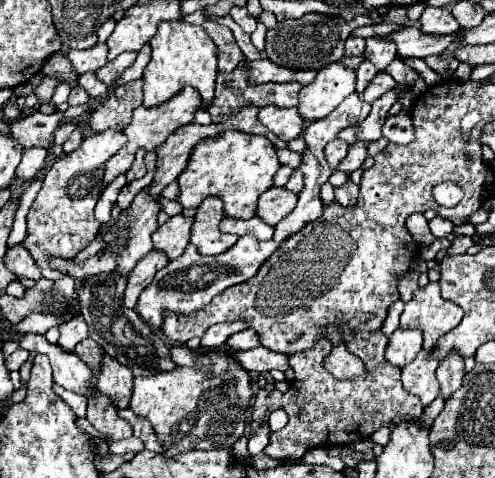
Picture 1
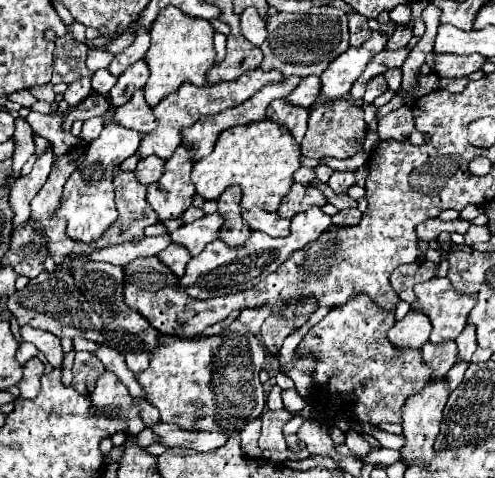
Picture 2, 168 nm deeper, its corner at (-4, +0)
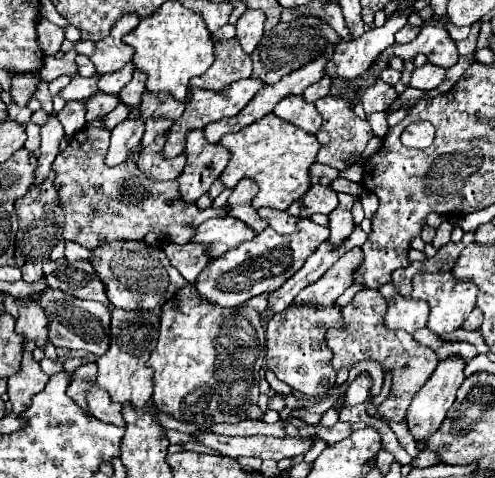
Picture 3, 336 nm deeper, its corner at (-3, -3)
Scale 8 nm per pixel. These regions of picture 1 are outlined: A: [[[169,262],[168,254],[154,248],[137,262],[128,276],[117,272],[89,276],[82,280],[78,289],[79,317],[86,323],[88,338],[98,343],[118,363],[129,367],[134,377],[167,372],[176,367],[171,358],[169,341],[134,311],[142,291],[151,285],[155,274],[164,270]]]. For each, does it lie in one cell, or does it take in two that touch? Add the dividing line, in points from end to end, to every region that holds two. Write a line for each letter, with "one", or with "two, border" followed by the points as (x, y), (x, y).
A: two, border (128, 276), (123, 302), (133, 309)

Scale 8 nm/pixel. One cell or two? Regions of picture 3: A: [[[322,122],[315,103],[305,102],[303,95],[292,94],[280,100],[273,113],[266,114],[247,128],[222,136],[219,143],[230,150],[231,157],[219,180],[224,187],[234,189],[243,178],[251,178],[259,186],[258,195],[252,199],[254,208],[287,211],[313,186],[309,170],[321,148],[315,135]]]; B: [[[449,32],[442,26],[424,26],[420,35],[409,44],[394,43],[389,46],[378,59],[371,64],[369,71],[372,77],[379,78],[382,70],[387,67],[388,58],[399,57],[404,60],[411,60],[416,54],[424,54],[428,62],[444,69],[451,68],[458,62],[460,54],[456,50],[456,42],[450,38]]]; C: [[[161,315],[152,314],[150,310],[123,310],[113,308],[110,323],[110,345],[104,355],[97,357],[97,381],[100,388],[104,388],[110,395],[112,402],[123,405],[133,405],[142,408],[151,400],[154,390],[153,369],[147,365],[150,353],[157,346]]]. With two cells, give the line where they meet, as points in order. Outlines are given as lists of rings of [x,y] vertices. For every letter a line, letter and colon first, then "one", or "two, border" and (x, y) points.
A: two, border (273, 114), (294, 125), (314, 135)
B: one
C: one

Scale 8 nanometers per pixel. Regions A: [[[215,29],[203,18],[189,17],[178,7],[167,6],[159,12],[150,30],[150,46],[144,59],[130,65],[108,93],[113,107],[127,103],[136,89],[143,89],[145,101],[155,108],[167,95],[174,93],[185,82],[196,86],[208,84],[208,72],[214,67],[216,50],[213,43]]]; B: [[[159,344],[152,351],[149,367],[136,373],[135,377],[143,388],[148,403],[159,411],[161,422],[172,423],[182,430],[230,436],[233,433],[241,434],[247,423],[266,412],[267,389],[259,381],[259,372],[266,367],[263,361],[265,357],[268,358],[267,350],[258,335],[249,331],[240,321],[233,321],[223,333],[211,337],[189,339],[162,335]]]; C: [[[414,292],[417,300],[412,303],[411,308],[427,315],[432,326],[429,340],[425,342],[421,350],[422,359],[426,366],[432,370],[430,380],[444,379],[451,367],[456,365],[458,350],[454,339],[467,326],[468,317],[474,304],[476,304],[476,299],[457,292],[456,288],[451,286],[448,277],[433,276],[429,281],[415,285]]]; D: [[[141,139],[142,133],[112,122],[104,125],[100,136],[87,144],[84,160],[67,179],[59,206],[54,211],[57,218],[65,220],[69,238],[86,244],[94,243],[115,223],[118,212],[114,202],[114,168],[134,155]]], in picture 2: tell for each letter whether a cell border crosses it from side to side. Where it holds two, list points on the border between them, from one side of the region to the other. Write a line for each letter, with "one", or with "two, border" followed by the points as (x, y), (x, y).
A: two, border (144, 59), (149, 74), (144, 85), (141, 87)
B: one
C: two, border (428, 340), (436, 343), (446, 339), (453, 340)
D: one

